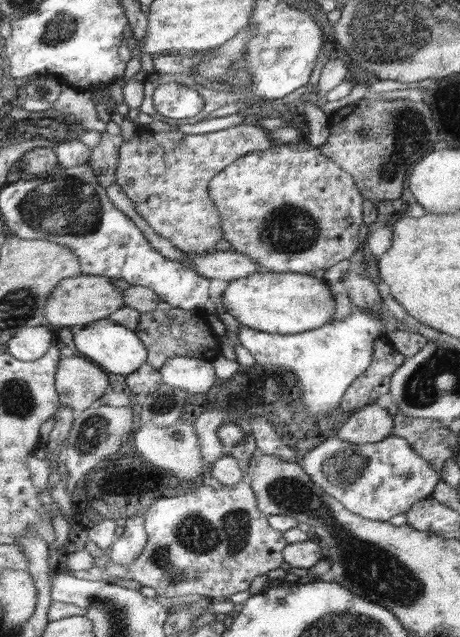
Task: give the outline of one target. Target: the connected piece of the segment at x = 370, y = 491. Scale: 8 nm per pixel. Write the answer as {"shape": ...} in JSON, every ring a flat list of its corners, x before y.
{"shape":[[336,434,307,452,301,458,301,464,313,481,326,493,340,500,345,508,363,518,381,522,389,522,393,516,409,512,413,503,433,496,437,485,442,481,440,472,437,472,419,452,413,450,407,438,395,435,375,444,353,444]]}

